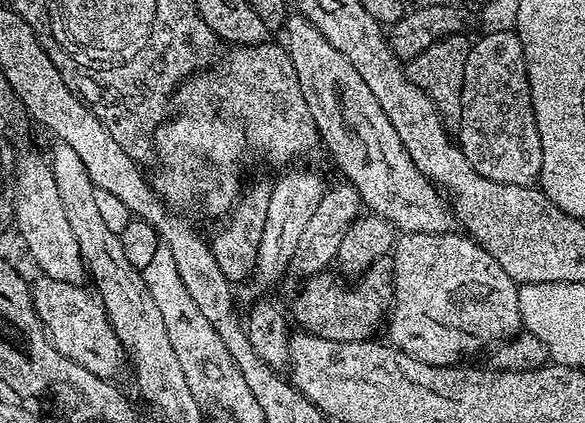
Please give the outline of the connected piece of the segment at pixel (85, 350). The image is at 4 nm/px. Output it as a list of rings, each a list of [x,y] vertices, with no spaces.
[[[43,276],[37,279],[37,282],[31,283],[34,308],[41,324],[48,331],[48,338],[54,348],[58,348],[62,356],[74,360],[74,364],[82,364],[82,368],[94,372],[94,376],[115,379],[115,374],[124,366],[124,360],[126,364],[126,351],[118,340],[99,297],[91,289],[84,290],[83,285],[75,286]]]

